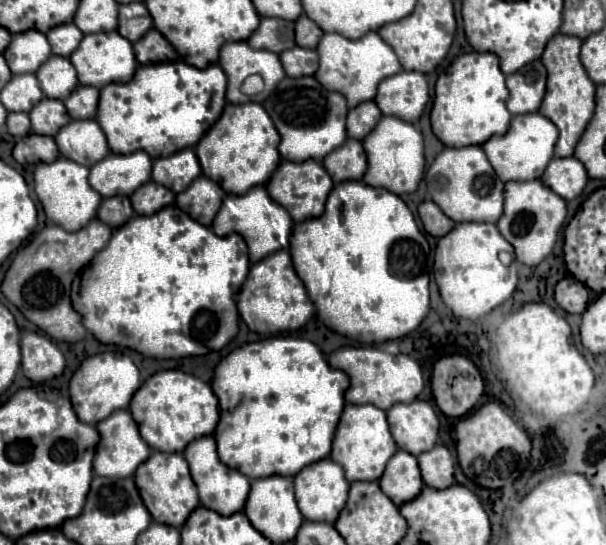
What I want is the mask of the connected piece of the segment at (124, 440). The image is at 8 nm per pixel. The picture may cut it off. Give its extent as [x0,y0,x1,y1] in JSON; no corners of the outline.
[94,410,150,478]

